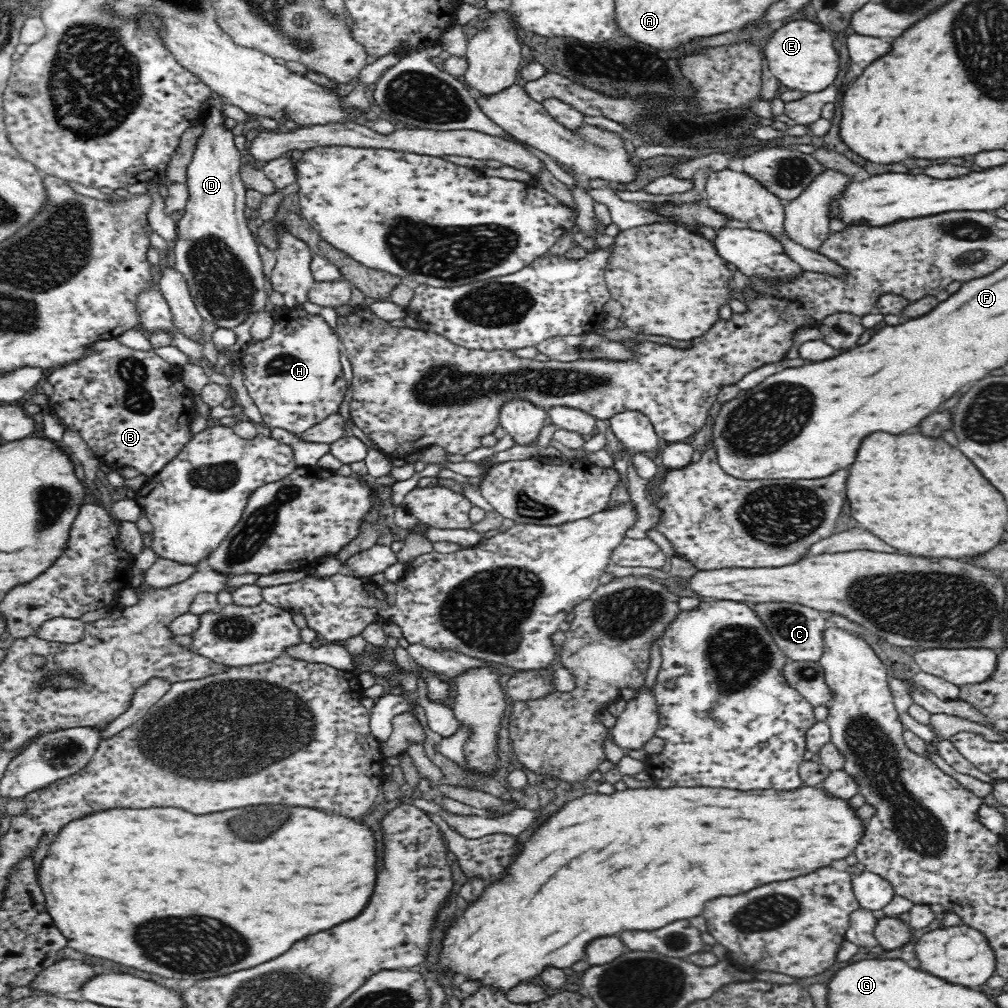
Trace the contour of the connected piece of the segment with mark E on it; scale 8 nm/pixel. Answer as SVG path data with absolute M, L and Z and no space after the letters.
M796 19L784 23L772 32L763 46L763 56L768 61L770 72L781 82L784 89L800 90L804 94L820 92L823 88L830 87L838 74L838 56L832 50L832 39L833 35L826 29L822 30L818 24L810 20Z

